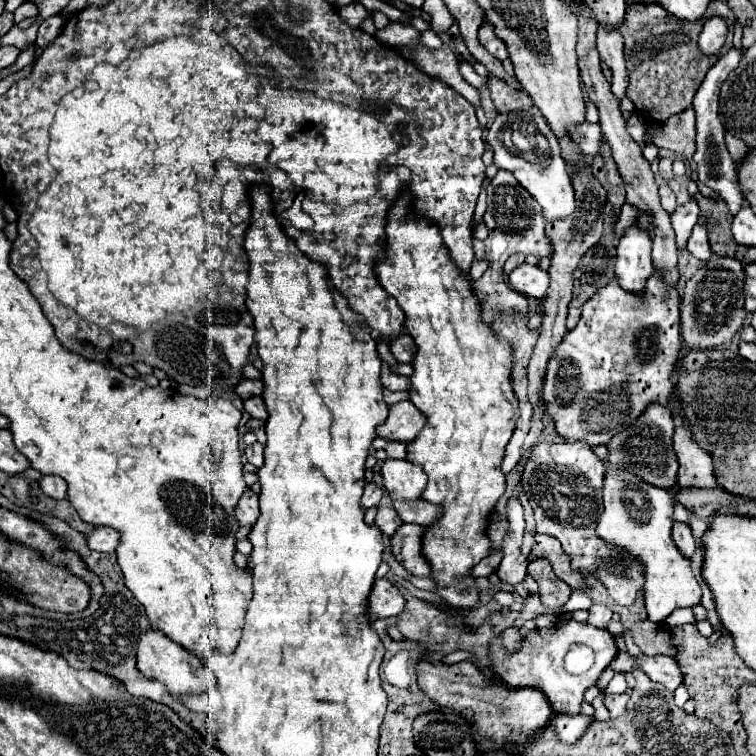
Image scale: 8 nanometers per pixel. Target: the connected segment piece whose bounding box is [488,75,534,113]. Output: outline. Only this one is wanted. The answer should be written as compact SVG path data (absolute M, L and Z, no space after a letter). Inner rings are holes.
M494 75L488 77L490 83L488 83L488 89L492 93L492 99L496 103L496 109L500 113L510 113L510 111L524 111L524 109L530 109L534 103L530 101L530 95L520 91L520 89L514 89L510 87L504 79L498 79Z

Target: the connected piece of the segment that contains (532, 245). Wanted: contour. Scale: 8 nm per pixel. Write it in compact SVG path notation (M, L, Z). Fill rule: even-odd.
M494 181L488 183L486 187L488 195L488 211L484 215L484 223L490 227L490 235L484 241L486 251L488 251L488 261L492 263L492 271L502 271L506 259L512 253L532 253L536 257L548 257L550 255L550 245L548 237L544 233L544 217L540 205L516 183L504 183L504 185L494 185Z

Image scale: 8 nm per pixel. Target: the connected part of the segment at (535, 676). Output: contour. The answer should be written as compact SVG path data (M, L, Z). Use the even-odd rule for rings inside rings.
M574 619L554 625L554 627L544 627L544 629L534 629L526 637L522 637L520 647L514 651L508 651L502 645L502 635L498 635L490 643L490 663L492 663L492 673L498 677L500 683L504 683L508 689L520 689L520 687L536 687L544 691L550 707L554 713L566 713L566 715L578 715L580 713L580 703L584 699L584 691L592 685L596 685L600 673L614 661L618 655L618 647L614 641L614 635L608 629L598 629L590 623L578 623ZM574 643L584 643L590 645L596 653L596 661L590 671L584 675L570 675L564 669L564 655L568 653L570 645Z

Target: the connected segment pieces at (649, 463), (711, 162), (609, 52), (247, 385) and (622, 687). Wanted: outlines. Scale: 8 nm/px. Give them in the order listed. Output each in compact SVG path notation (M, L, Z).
M648 405L648 409L640 415L640 419L636 423L632 423L626 433L618 433L614 435L614 439L608 443L610 449L610 465L626 465L628 469L632 469L640 479L656 485L656 487L664 487L664 489L672 489L676 483L676 471L678 471L678 461L676 461L676 453L672 449L672 435L674 435L674 419L670 413L670 407L662 407L662 405Z
M730 47L724 55L720 55L718 61L710 67L710 73L706 73L706 81L702 81L698 93L694 95L694 103L692 103L692 107L696 111L696 131L698 131L698 137L696 137L698 149L694 155L694 163L698 167L698 181L708 185L710 189L718 191L722 195L722 199L726 201L732 215L736 215L740 211L742 201L744 201L744 193L742 193L742 187L738 185L734 161L730 159L730 153L724 143L724 127L718 119L718 95L720 95L722 83L726 81L728 73L740 63L742 55L744 55L744 49L738 49L738 47Z
M598 29L598 53L600 61L612 69L612 93L622 99L628 89L628 71L624 61L624 39L618 31Z
M244 379L236 389L234 389L242 399L250 399L256 395L264 393L264 383L262 381L252 381L252 379Z
M614 675L612 681L606 685L606 689L602 691L602 695L614 695L614 693L624 693L626 691L626 681L624 675Z

